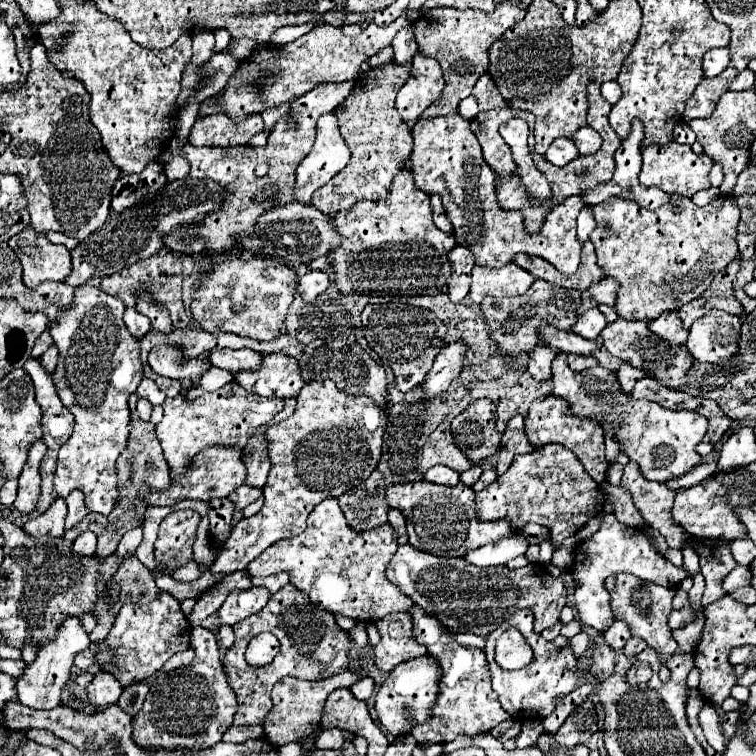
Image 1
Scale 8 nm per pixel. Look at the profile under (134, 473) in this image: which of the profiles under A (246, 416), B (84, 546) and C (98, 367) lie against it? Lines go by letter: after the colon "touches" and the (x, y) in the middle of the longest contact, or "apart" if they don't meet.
A: touches (167, 462)
B: touches (96, 545)
C: touches (121, 453)

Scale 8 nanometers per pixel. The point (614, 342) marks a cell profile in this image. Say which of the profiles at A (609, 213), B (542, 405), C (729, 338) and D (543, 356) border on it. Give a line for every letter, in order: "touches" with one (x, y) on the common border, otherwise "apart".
A: touches (633, 319)
B: apart
C: touches (689, 352)
D: apart

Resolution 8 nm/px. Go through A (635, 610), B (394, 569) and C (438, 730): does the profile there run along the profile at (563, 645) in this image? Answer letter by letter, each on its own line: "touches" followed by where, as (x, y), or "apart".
A: apart
B: touches (512, 617)
C: touches (492, 685)

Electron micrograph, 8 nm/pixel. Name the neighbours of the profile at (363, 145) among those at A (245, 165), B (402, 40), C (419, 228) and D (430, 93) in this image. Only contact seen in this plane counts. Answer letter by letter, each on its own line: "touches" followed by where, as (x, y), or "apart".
A: touches (345, 97)
B: touches (401, 63)
C: touches (372, 200)
D: touches (396, 96)

